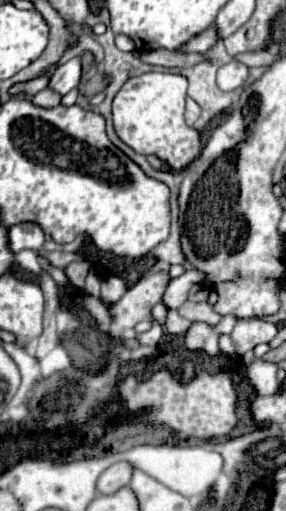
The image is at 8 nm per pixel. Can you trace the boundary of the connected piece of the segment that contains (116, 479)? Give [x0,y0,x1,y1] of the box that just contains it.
[96,461,132,495]

